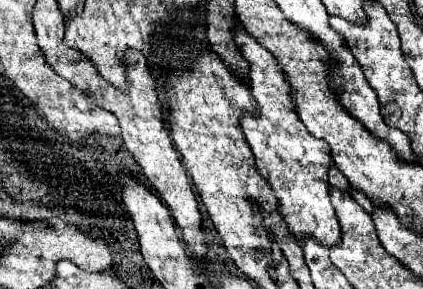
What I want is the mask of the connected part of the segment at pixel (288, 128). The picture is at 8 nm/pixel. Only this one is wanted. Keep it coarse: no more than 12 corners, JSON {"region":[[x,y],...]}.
{"region":[[237,27],[257,117],[241,127],[299,245],[341,243],[331,149],[277,59]]}

